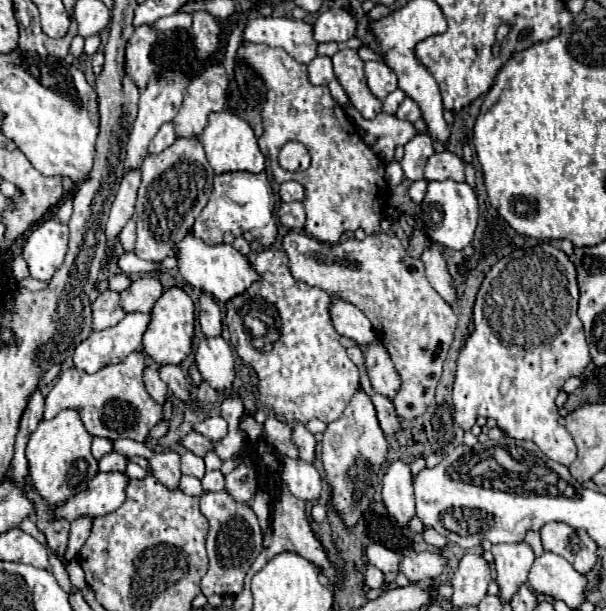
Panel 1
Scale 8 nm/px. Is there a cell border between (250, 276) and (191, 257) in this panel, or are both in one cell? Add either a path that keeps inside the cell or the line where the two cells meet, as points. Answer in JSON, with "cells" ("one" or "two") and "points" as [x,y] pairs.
{"cells":"one","points":[[215,252]]}

